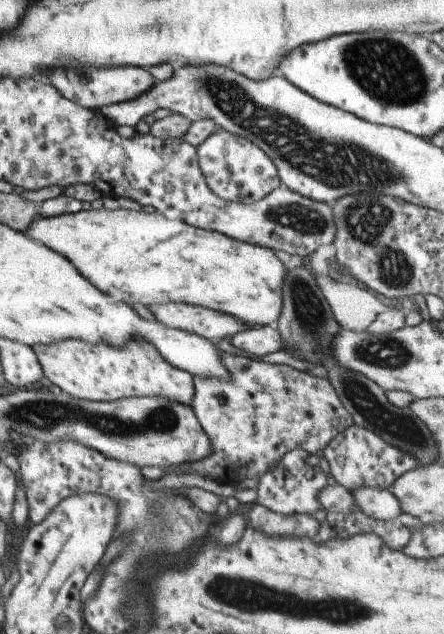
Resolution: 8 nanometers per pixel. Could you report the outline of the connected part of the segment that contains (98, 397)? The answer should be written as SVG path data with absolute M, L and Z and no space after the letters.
M78 340L32 346L41 374L61 391L83 401L118 401L128 397L164 396L183 405L192 402L193 380L185 370L166 362L148 342L128 342L122 348Z

